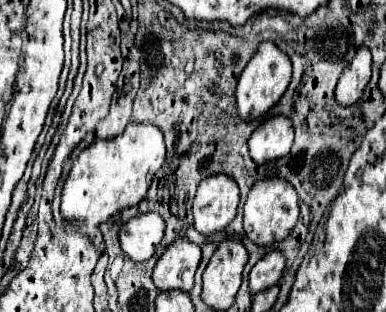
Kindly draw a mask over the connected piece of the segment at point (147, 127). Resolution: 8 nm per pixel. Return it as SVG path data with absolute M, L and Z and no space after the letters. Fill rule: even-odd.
M128 123L124 133L120 133L116 139L96 141L84 149L72 165L62 189L62 217L68 223L92 221L102 225L116 213L138 205L146 197L156 171L164 165L164 159L164 137L152 123Z

